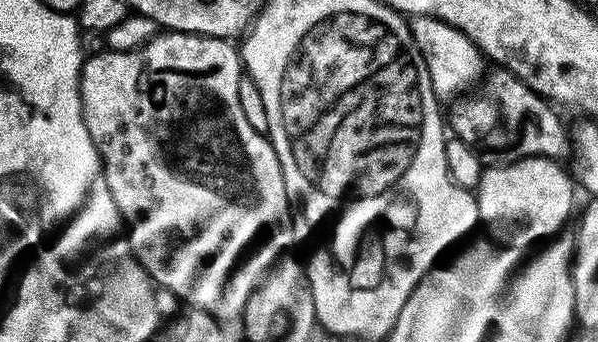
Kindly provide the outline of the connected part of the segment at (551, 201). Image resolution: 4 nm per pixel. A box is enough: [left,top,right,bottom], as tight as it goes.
[475,155,574,249]

